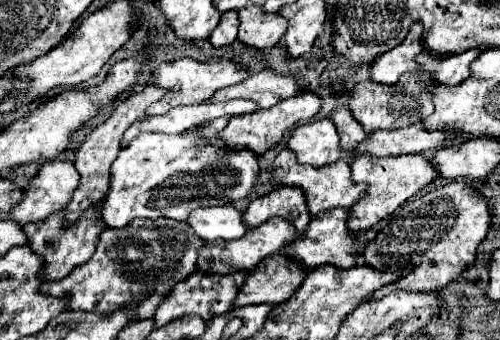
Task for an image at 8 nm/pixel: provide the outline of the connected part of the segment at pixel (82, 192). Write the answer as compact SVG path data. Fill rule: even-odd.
M145 85L145 89L129 95L125 101L121 101L115 111L111 113L111 117L99 125L89 137L87 141L81 145L79 153L77 153L77 159L75 159L75 167L77 171L81 173L81 185L77 189L77 193L73 193L73 201L65 207L65 221L71 223L71 221L77 221L77 217L93 203L101 201L107 193L109 193L109 185L111 185L111 163L115 161L117 153L121 151L121 137L123 133L139 119L143 119L147 115L147 107L155 101L159 101L163 97L165 89L159 87L159 85Z

